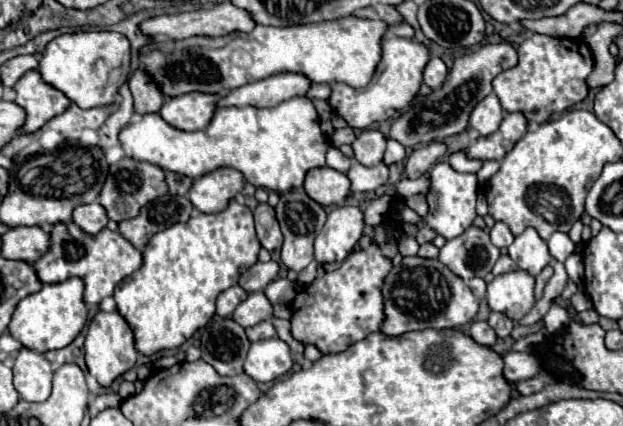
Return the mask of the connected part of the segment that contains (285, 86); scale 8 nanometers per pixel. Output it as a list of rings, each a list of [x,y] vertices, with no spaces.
[[[279,73],[267,79],[247,83],[229,91],[217,101],[217,107],[275,107],[291,97],[301,97],[311,87],[311,81],[297,73]]]

